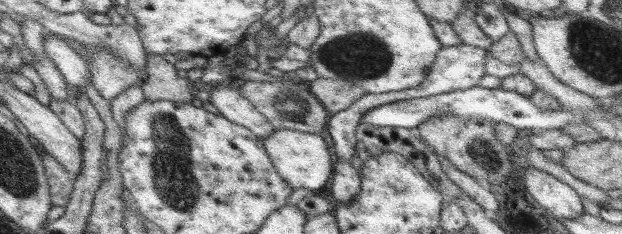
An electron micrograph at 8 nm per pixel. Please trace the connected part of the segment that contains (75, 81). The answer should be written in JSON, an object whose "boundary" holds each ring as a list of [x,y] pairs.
{"boundary":[[[51,36],[44,40],[44,52],[60,70],[66,84],[85,87],[90,80],[88,62],[71,48],[67,40]]]}

